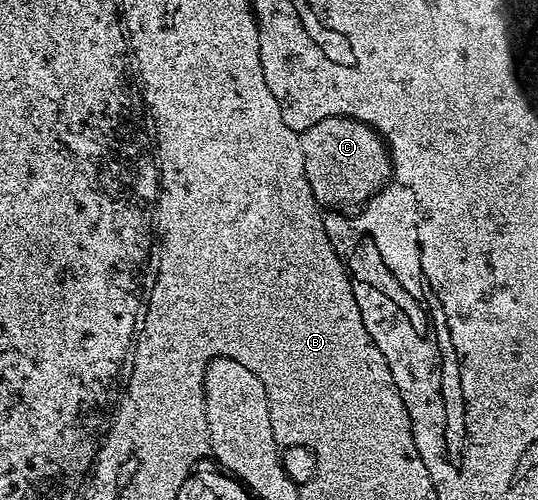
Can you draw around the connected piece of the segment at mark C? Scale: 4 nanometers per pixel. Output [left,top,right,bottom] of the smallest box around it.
[300,116,392,211]

